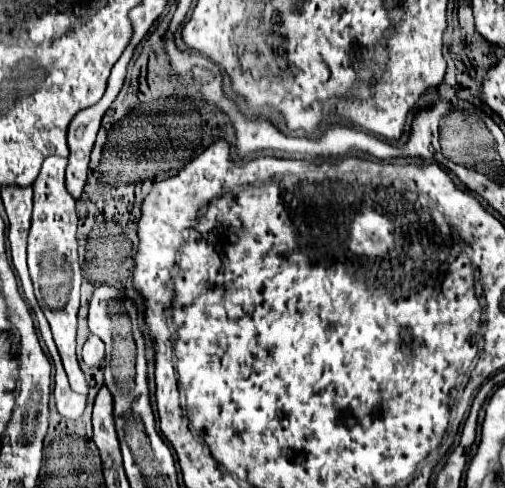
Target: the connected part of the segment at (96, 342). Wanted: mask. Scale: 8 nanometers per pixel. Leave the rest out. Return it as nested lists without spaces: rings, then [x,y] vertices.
[[[89,334],[87,342],[83,344],[83,360],[85,360],[85,364],[95,366],[95,364],[99,364],[103,360],[103,356],[105,356],[105,346],[103,346],[101,338],[95,336],[95,334]]]

